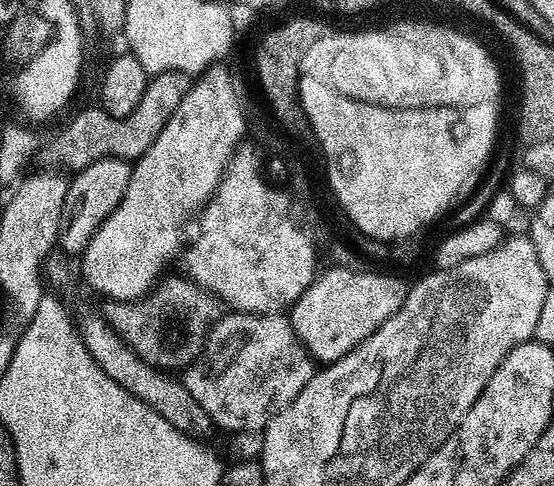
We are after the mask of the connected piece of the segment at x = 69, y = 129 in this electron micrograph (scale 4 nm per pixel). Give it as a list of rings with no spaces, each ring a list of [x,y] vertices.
[[[179,71],[153,76],[147,82],[144,97],[140,97],[140,105],[136,105],[128,117],[112,117],[101,105],[84,108],[79,115],[71,117],[70,124],[47,147],[45,144],[41,148],[40,159],[46,162],[43,164],[73,173],[83,171],[92,165],[92,161],[100,161],[104,157],[131,161],[140,158],[152,145],[152,141],[160,137],[160,129],[168,125],[168,117],[172,117],[172,113],[176,113],[180,106],[180,101],[184,101],[184,93],[188,93],[191,82],[191,76]]]

